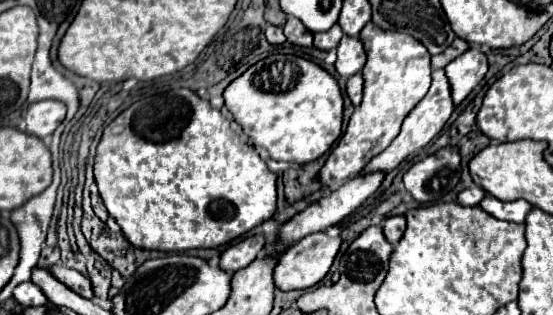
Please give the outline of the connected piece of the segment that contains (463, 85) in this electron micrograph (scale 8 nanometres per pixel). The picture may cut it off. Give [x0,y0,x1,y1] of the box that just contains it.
[444,46,488,104]

